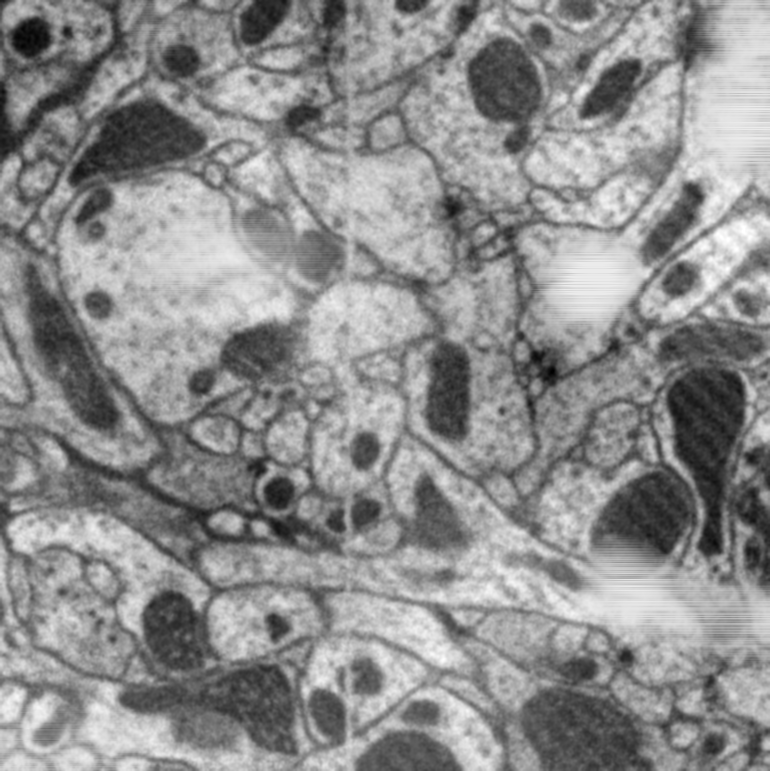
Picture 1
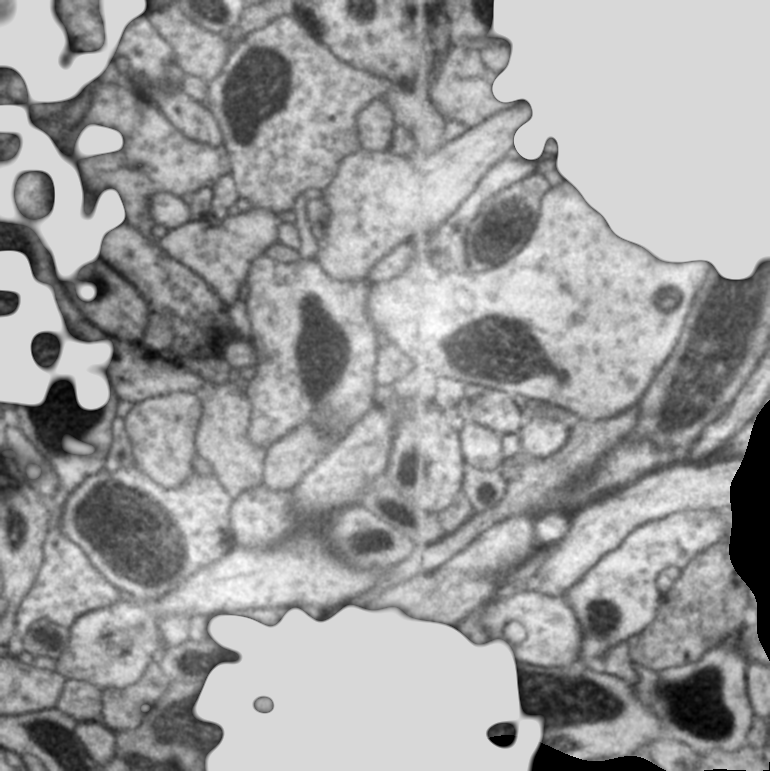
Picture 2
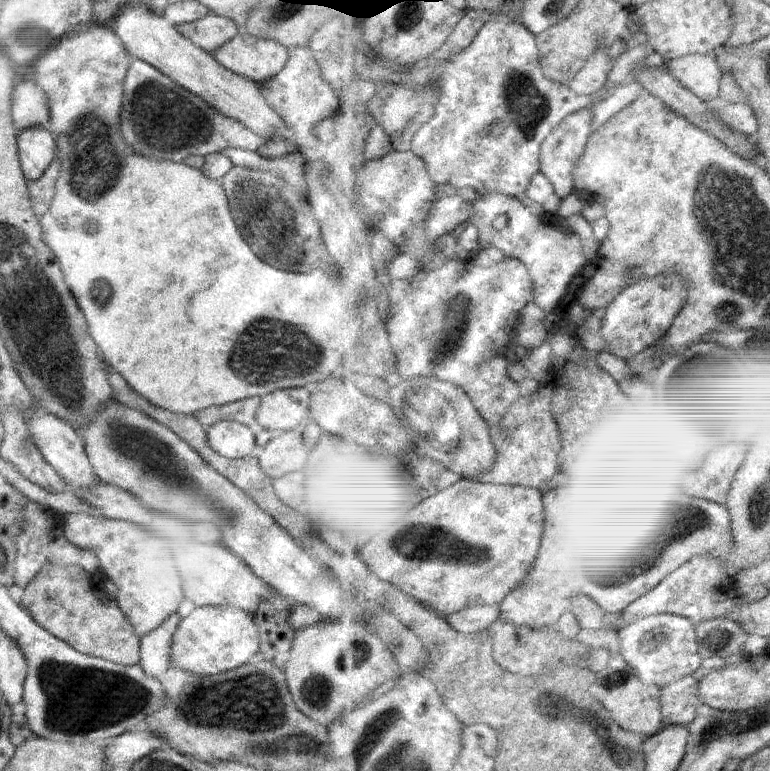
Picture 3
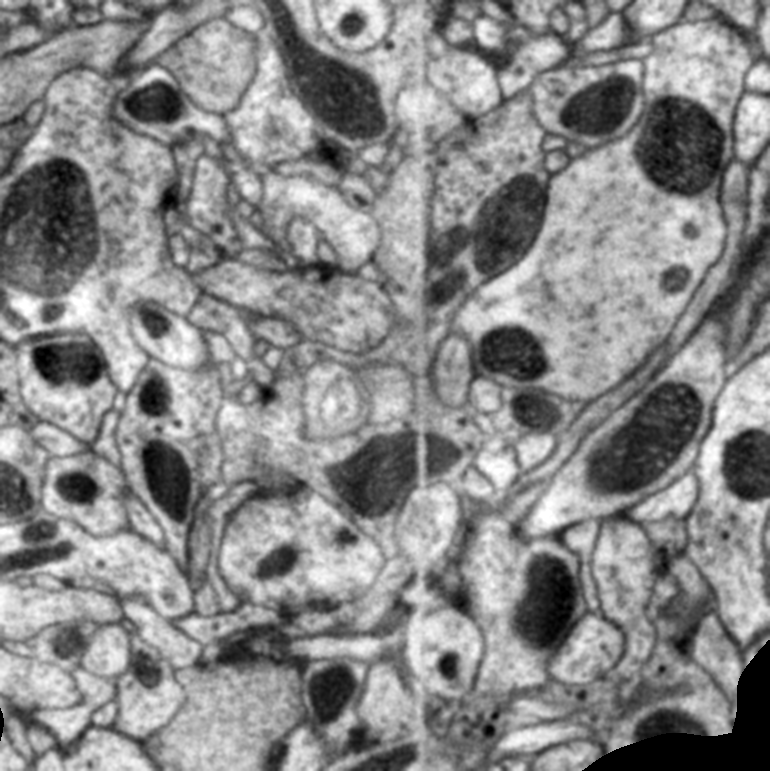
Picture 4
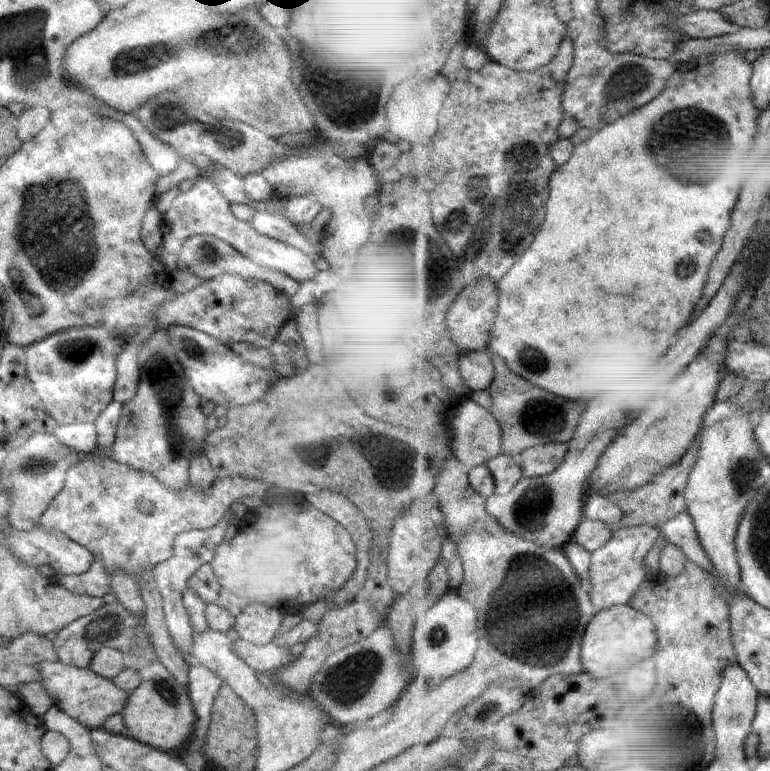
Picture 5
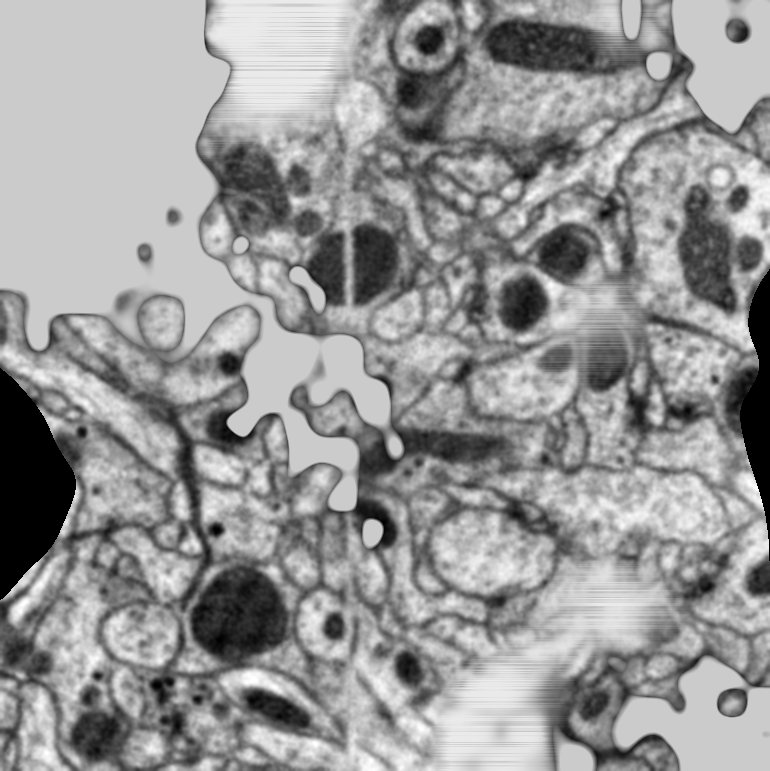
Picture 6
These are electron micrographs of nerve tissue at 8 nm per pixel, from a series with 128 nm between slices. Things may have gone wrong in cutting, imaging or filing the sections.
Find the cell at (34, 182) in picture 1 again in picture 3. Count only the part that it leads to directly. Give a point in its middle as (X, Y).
(33, 147)

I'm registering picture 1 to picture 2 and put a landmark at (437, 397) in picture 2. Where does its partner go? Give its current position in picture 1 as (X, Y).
(332, 397)

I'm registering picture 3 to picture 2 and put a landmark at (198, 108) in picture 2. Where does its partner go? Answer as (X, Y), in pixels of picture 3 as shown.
(571, 108)

